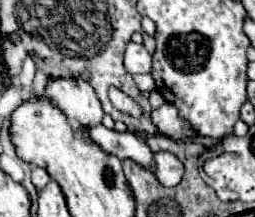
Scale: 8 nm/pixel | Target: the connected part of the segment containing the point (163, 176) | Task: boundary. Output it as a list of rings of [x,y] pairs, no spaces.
[[[174,161],[174,163],[162,163],[156,171],[156,177],[158,181],[164,185],[164,187],[174,187],[180,183],[184,175],[184,165],[180,161]]]

